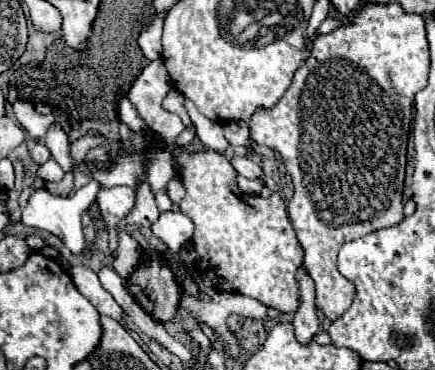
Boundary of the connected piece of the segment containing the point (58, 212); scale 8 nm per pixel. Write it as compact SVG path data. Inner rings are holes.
M91 180L87 186L79 188L73 196L69 198L61 198L61 196L53 196L49 190L37 190L35 194L31 194L29 204L23 208L23 218L21 222L25 226L33 226L39 230L45 230L49 234L55 234L57 238L63 240L63 244L73 252L73 254L83 254L83 250L87 248L85 236L83 236L83 228L81 228L81 214L95 202L99 192L99 184L95 180Z

